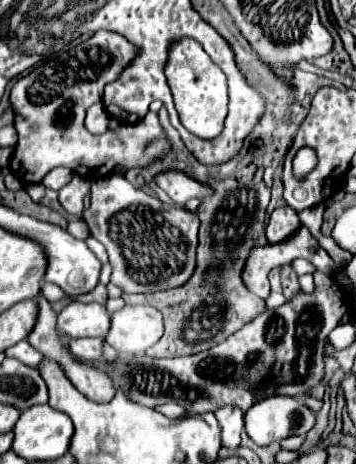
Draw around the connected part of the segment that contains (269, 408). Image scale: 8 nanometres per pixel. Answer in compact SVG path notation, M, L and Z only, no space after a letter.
M293 396L263 398L245 412L245 432L259 446L293 434L305 436L313 426L315 412L301 398Z

